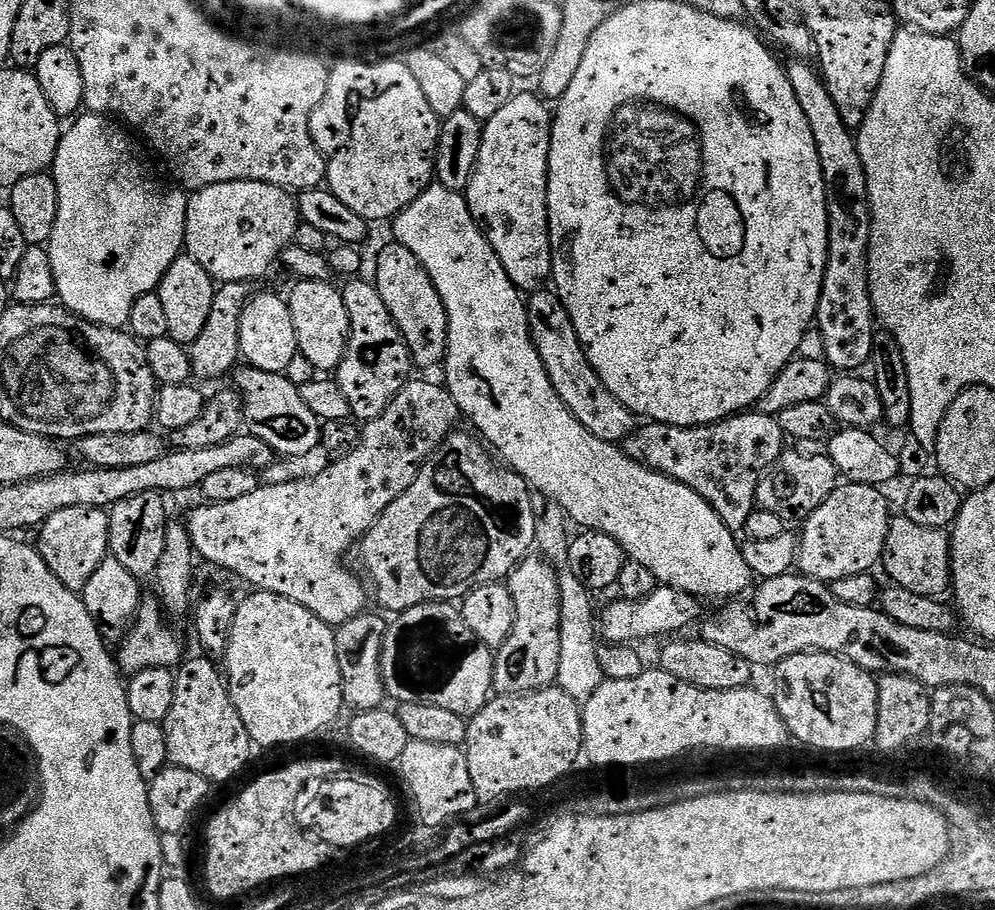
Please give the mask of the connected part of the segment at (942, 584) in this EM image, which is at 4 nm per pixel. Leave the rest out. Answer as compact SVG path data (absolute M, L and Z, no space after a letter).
M897 515L897 520L895 517L888 526L882 568L888 571L888 576L892 579L889 581L897 588L910 590L916 596L943 597L943 592L949 591L952 582L952 545L949 533L939 528L918 526L914 522L910 522L904 515Z

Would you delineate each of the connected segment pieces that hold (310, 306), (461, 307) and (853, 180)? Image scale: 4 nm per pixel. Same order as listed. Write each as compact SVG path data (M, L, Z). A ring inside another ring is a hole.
M302 280L293 285L292 293L287 293L286 299L290 318L294 318L299 355L308 359L310 367L320 371L317 373L335 373L346 354L351 334L350 314L347 313L341 289L326 280Z
M433 182L394 217L390 227L396 235L393 236L395 243L406 246L406 250L422 262L442 298L442 306L446 306L448 355L442 361L442 369L449 394L460 407L463 419L468 419L473 424L471 427L485 441L488 439L493 449L500 451L499 459L523 478L533 493L541 492L545 501L564 506L573 525L581 524L581 529L614 538L631 563L646 566L646 570L654 574L657 585L677 588L697 598L709 596L712 600L719 596L736 598L739 592L753 587L754 577L746 566L741 545L736 545L737 537L698 492L665 476L663 471L632 459L616 444L590 434L590 430L570 414L566 402L558 398L558 390L554 390L550 374L532 341L525 297L510 274L506 274L461 193Z
M793 59L786 71L790 86L798 97L798 106L810 122L814 133L814 146L818 146L818 162L822 162L822 178L826 186L828 211L828 261L822 278L822 294L814 321L820 327L820 340L824 343L823 359L833 369L852 374L872 359L874 313L868 289L868 238L872 225L872 212L868 208L868 187L862 158L856 149L856 137L842 122L834 98L824 84L824 77L803 59Z

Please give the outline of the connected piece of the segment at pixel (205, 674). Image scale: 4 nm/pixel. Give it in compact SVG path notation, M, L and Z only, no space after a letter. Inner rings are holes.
M185 659L175 673L176 685L174 686L174 704L170 708L169 716L163 720L165 750L167 763L177 768L194 770L194 774L202 774L210 782L228 780L236 776L248 764L252 756L254 745L238 710L232 704L232 696L228 692L225 677L215 668L213 661Z

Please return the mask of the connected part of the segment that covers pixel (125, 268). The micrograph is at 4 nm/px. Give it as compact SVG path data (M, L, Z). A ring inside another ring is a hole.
M80 114L69 124L72 125L69 128L67 125L63 129L60 145L56 151L56 160L50 169L58 190L58 218L54 222L54 230L50 234L46 247L54 270L56 293L59 303L69 312L79 316L80 319L89 320L91 324L101 324L103 328L123 329L130 318L130 310L134 310L134 302L138 302L138 298L142 298L142 294L157 291L166 270L170 270L172 263L185 251L184 235L186 234L186 214L190 196L185 189L179 186L173 186L171 183L163 184L156 177L155 170L144 161L145 149L139 144L129 142L123 132L117 131L114 122L107 124L96 114Z

